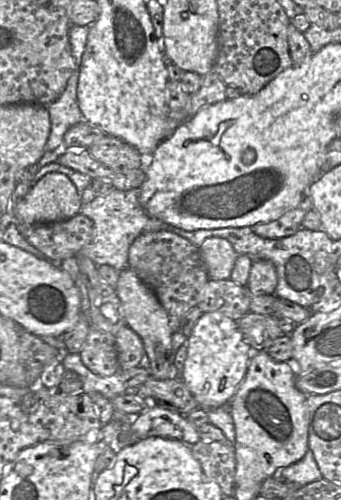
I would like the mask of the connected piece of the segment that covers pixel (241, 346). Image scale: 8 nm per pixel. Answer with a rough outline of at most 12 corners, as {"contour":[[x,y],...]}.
{"contour":[[203,313],[180,379],[203,409],[227,408],[249,357],[237,323]]}

